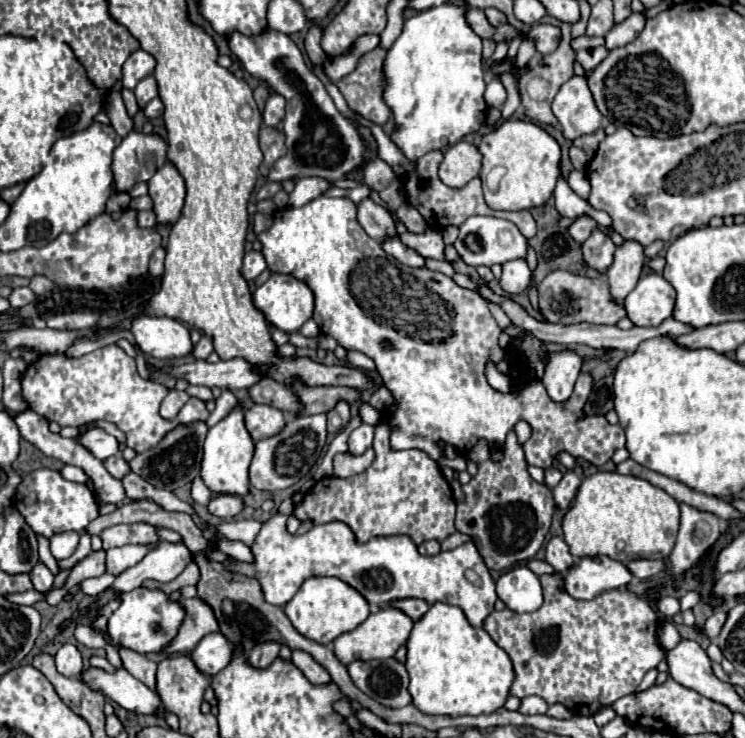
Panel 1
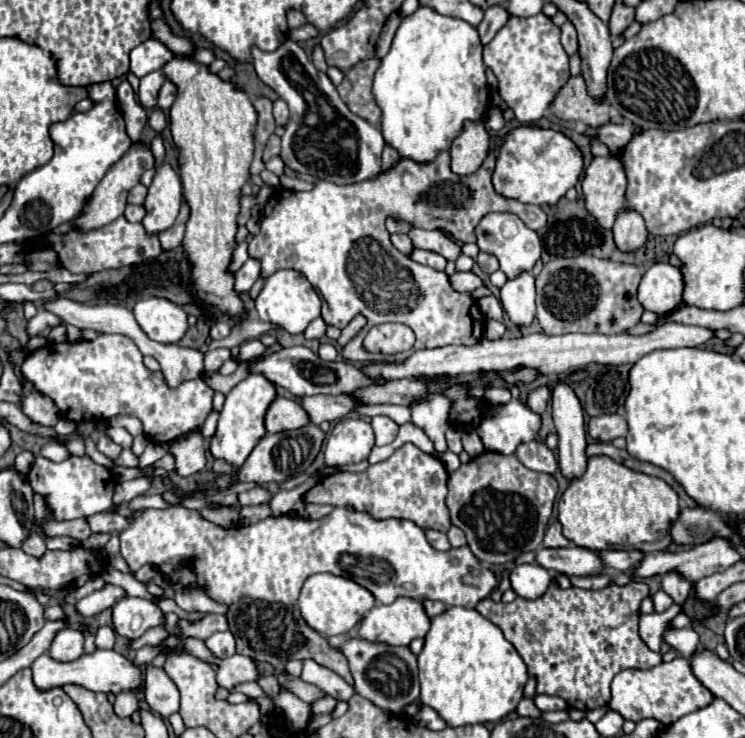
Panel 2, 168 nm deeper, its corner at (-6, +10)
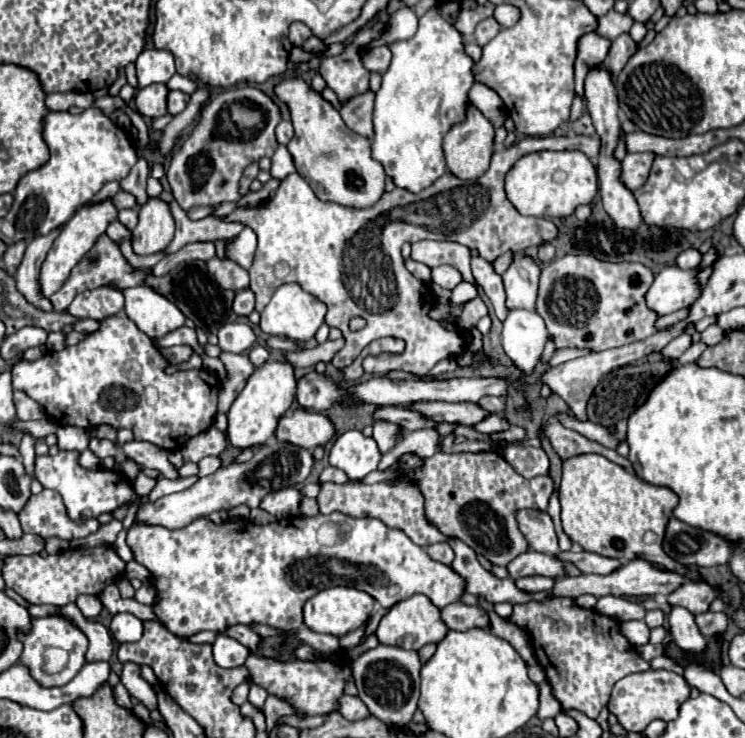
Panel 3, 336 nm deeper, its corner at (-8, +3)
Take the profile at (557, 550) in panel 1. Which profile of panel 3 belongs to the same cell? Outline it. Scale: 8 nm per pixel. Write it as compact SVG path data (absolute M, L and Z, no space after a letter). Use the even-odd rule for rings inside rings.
M521 509L521 511L515 511L515 519L519 525L519 531L523 533L523 537L527 539L527 543L533 551L557 555L557 551L559 551L557 535L555 535L551 517L545 511Z

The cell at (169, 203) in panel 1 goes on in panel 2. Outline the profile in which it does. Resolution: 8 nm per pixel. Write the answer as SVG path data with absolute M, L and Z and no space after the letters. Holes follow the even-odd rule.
M161 164L149 186L145 198L147 216L143 218L143 226L147 232L163 232L173 226L183 204L183 182L179 172L171 164Z

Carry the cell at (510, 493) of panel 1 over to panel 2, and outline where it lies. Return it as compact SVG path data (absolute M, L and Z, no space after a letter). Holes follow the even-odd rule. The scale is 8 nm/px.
M483 452L469 464L461 464L457 472L449 474L449 494L447 506L451 512L451 522L463 528L471 552L485 564L507 564L513 562L523 552L533 552L541 548L547 522L553 512L553 502L557 496L557 480L551 474L533 472L519 462L515 456L503 456L497 452Z

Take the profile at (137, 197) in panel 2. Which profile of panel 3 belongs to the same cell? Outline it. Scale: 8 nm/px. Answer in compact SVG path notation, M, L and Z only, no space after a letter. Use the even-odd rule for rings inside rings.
M119 191L111 201L113 201L113 205L117 209L133 209L133 207L137 207L135 197L131 193L127 193L127 191Z

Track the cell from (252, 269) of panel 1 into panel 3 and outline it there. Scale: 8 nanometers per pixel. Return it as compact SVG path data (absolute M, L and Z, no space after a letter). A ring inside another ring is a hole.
M239 291L233 301L233 311L237 315L247 317L253 311L253 305L255 305L255 295L251 291Z

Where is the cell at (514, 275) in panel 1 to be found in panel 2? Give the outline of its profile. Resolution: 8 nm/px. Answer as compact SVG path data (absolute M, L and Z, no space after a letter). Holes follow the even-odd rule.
M521 272L517 278L507 280L501 288L501 304L505 314L519 326L531 324L535 318L535 278L531 272Z

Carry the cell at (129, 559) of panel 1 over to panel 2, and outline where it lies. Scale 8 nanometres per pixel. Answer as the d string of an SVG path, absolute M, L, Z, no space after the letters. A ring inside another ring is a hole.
M171 506L167 510L145 510L119 538L119 554L131 570L151 564L171 582L203 588L219 604L231 604L243 596L295 604L303 582L317 572L355 580L381 604L407 596L475 608L499 584L489 568L483 568L479 576L467 572L467 566L481 566L469 546L439 552L427 542L423 528L417 524L395 518L373 520L353 508L333 508L331 514L319 520L283 514L269 516L253 526L221 528L203 520L197 510Z

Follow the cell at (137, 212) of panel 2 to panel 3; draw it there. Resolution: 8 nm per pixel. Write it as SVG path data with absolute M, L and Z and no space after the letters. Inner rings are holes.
M123 209L117 213L117 221L123 223L129 231L137 225L137 209Z

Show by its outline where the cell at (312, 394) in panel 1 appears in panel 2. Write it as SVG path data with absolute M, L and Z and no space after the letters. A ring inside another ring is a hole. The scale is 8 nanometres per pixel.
M393 380L387 384L371 384L365 388L357 388L349 396L363 404L403 404L409 406L411 400L425 396L427 390L419 380Z

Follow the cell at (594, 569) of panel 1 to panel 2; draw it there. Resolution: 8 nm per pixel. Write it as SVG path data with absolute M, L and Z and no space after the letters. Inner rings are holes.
M579 546L543 548L537 552L537 564L567 576L597 576L603 572L603 560L599 552Z

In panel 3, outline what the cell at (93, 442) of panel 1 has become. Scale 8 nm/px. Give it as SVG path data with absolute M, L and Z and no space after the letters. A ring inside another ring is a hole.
M131 441L123 445L123 451L127 457L131 457L133 461L141 463L143 467L155 469L161 473L161 477L167 479L179 479L179 471L175 469L175 465L169 463L167 459L167 451L153 445L153 443L141 443L141 441Z

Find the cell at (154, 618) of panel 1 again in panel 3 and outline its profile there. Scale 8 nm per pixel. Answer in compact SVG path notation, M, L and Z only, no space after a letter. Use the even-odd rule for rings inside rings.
M117 613L111 621L111 633L119 643L131 643L141 639L143 635L143 623L131 613Z

